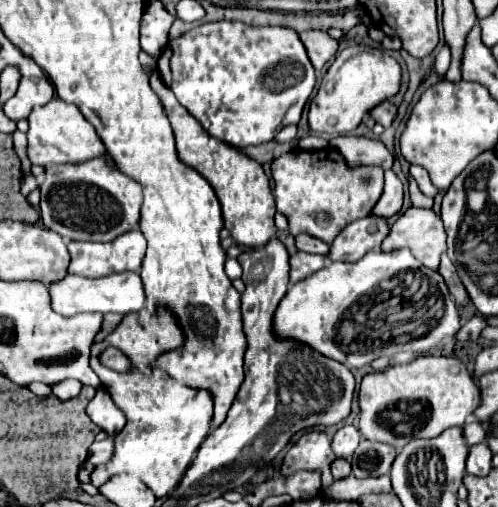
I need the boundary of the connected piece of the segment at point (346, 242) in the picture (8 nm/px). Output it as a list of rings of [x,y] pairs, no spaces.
[[[368,215],[350,223],[330,245],[330,261],[358,261],[368,251],[380,249],[382,241],[390,233],[386,217]]]

